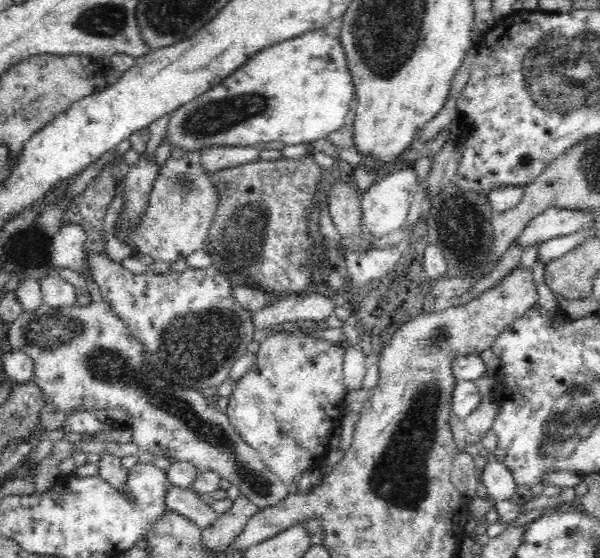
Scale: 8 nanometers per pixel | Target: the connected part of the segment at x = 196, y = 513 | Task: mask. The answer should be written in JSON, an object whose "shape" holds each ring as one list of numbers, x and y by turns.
{"shape":[[174,486,170,488,166,496,166,505,172,512,178,512,181,516,192,520,200,529,210,527,220,516,212,506,205,504,191,488,182,489]]}

